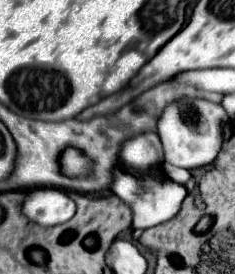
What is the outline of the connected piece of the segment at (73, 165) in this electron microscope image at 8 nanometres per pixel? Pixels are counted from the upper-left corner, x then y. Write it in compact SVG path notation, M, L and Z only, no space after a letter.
M68 147L61 155L60 163L63 163L63 173L68 177L88 176L92 162L81 151Z

